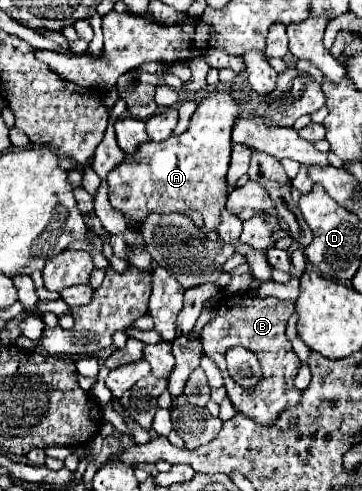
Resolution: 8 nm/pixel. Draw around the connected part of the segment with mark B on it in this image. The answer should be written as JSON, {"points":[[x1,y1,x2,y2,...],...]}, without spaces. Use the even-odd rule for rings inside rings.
{"points":[[232,295,220,303,220,307,216,309,216,317,202,329,204,355,208,355,220,367,222,377,224,377,224,387,228,389,228,397,230,397,232,405,236,407,238,413,242,413,266,427,274,425,278,415,282,415,282,411,296,407,300,403,300,391,294,387,294,377,302,363,294,355,294,349,284,333,292,311,294,311,292,301,280,301,276,297],[236,345,242,345,242,347,254,351,262,365,264,379,254,389,254,393,234,393,238,389,238,385,230,379,230,375,226,371,224,355,230,347,236,347],[276,395,282,395,282,401,276,401]]}

